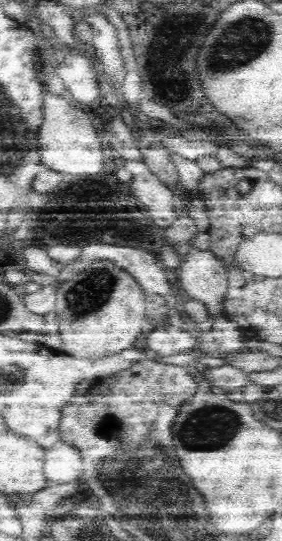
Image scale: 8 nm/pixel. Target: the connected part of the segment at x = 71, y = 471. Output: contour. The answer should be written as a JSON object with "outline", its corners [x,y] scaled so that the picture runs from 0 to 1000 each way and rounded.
{"outline":[[[206,815],[156,834],[156,878],[199,896],[248,895],[280,889],[291,843],[255,824]]]}

